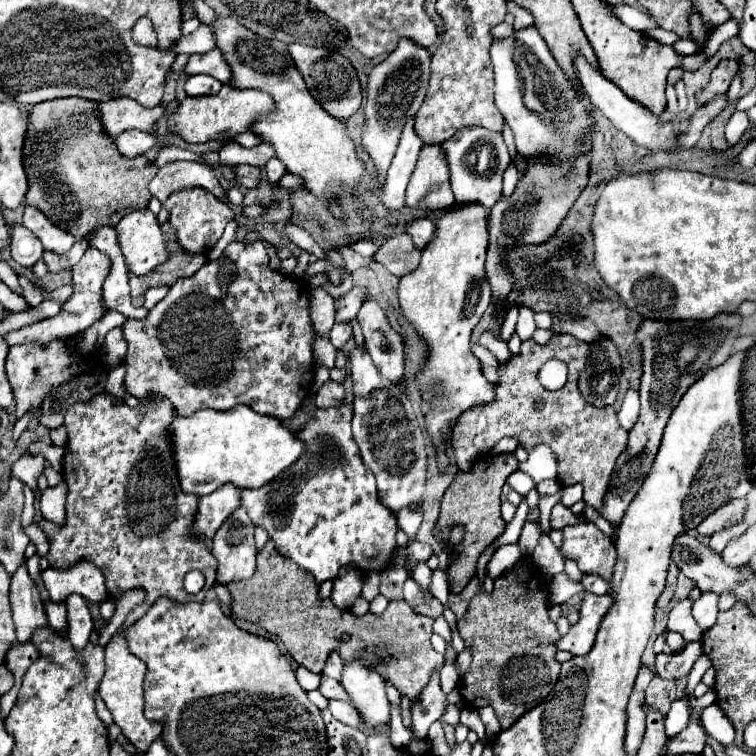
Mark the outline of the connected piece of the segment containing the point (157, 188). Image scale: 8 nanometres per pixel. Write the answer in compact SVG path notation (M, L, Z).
M173 162L173 164L159 168L157 176L149 184L149 190L163 204L169 198L169 194L181 188L187 188L187 186L201 186L213 192L225 204L229 202L227 190L221 186L215 172L197 162Z

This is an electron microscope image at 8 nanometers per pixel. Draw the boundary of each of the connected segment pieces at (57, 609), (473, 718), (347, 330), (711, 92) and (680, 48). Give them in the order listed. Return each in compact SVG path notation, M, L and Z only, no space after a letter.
M49 602L45 606L47 610L47 618L49 618L49 626L59 634L59 636L67 636L69 624L67 624L67 606L65 604L55 604Z
M463 709L460 714L460 723L469 730L475 731L483 745L487 745L488 740L486 738L485 726L476 711L472 709Z
M339 322L339 324L335 324L335 326L331 328L331 344L333 344L335 348L343 348L345 342L351 338L351 334L353 334L351 326L349 326L347 322Z
M723 60L711 74L711 82L697 90L695 92L695 98L697 98L697 104L699 106L705 106L707 102L711 102L715 96L725 96L727 90L729 90L729 84L731 84L731 78L737 74L739 66L735 60Z
M679 38L675 44L673 44L673 48L675 48L675 52L679 52L679 56L691 56L691 54L695 54L699 51L699 47L693 40L685 40L685 38Z

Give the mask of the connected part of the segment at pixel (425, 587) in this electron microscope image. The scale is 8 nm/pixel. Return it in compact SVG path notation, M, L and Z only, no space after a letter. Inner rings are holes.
M425 563L417 564L413 570L412 577L424 594L430 593L429 584L431 573L432 570Z

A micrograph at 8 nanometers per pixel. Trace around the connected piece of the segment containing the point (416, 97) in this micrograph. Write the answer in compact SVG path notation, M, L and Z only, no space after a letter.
M401 40L397 50L391 52L383 62L379 62L367 78L367 100L365 100L365 128L361 134L361 148L371 156L377 168L377 186L385 184L387 168L395 156L399 136L407 124L407 120L415 118L417 110L423 104L429 80L429 64L431 54L425 48L411 44L409 40Z

